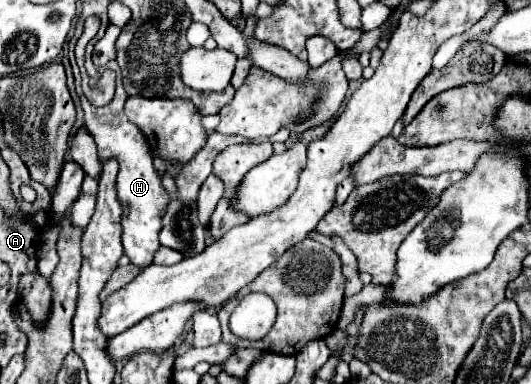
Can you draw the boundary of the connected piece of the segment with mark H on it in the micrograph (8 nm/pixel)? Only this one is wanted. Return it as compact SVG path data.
M74 66L74 76L76 76L76 90L78 90L82 110L86 116L86 130L92 134L98 146L100 160L104 162L106 158L114 156L120 162L116 188L118 188L118 198L124 208L124 214L122 214L124 254L130 258L134 266L142 270L154 262L154 254L160 248L160 242L158 242L160 216L164 216L164 208L168 208L168 192L164 190L160 176L156 174L152 166L152 154L150 154L148 140L144 138L140 128L136 128L136 124L132 124L124 114L124 100L128 98L128 94L124 92L122 84L116 84L116 94L108 106L96 108L86 100L86 96L80 90L80 74L76 66Z

